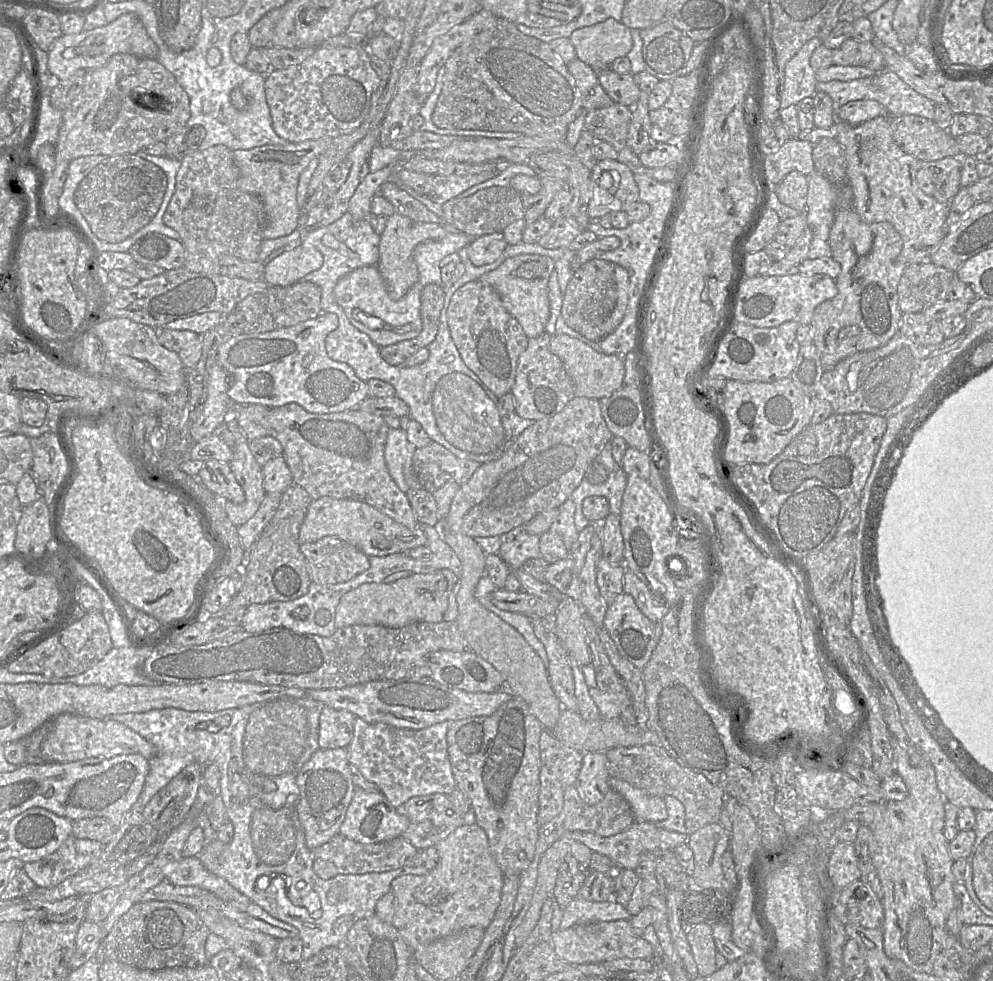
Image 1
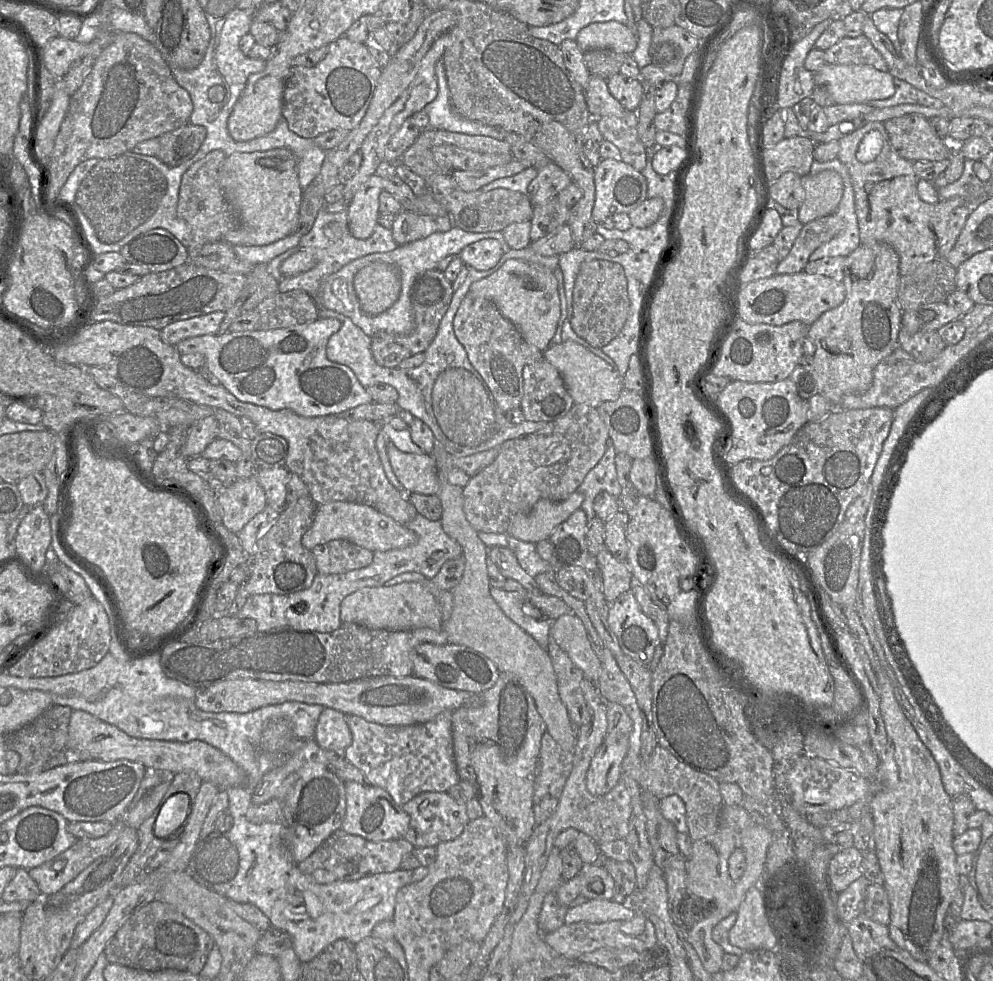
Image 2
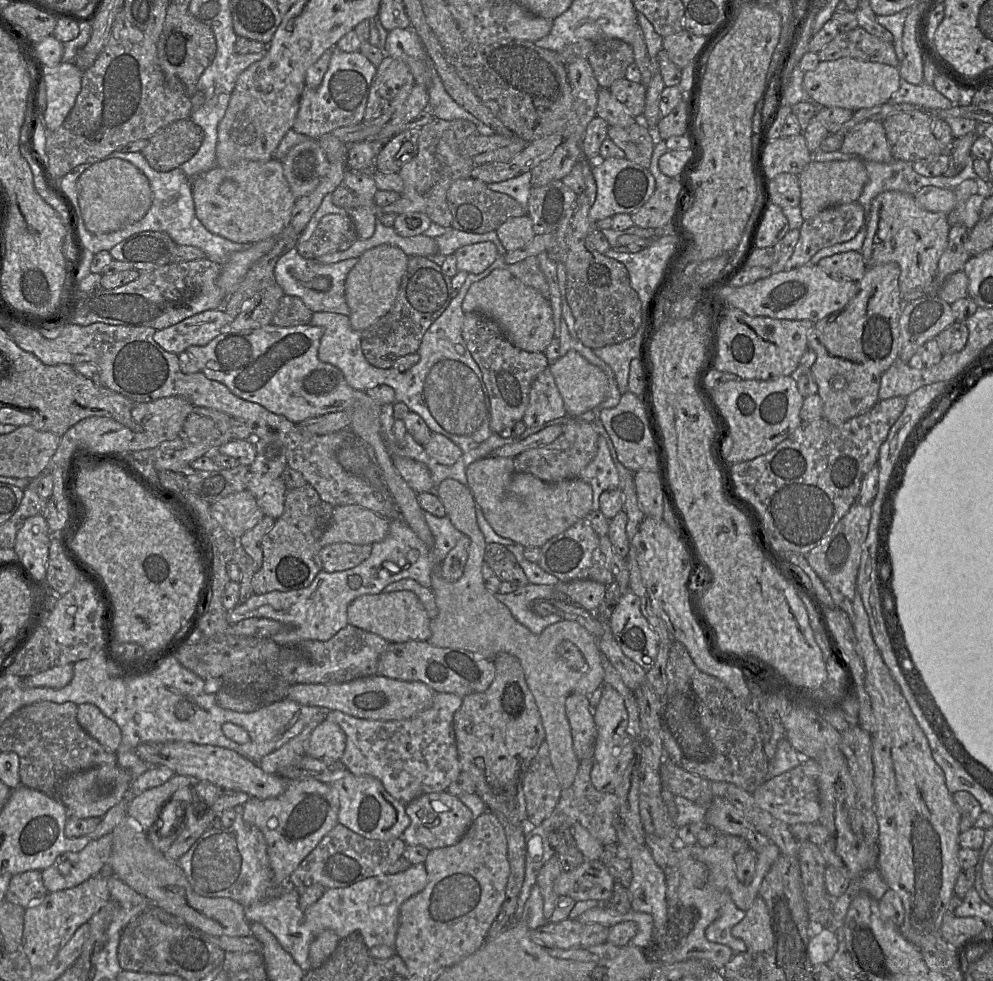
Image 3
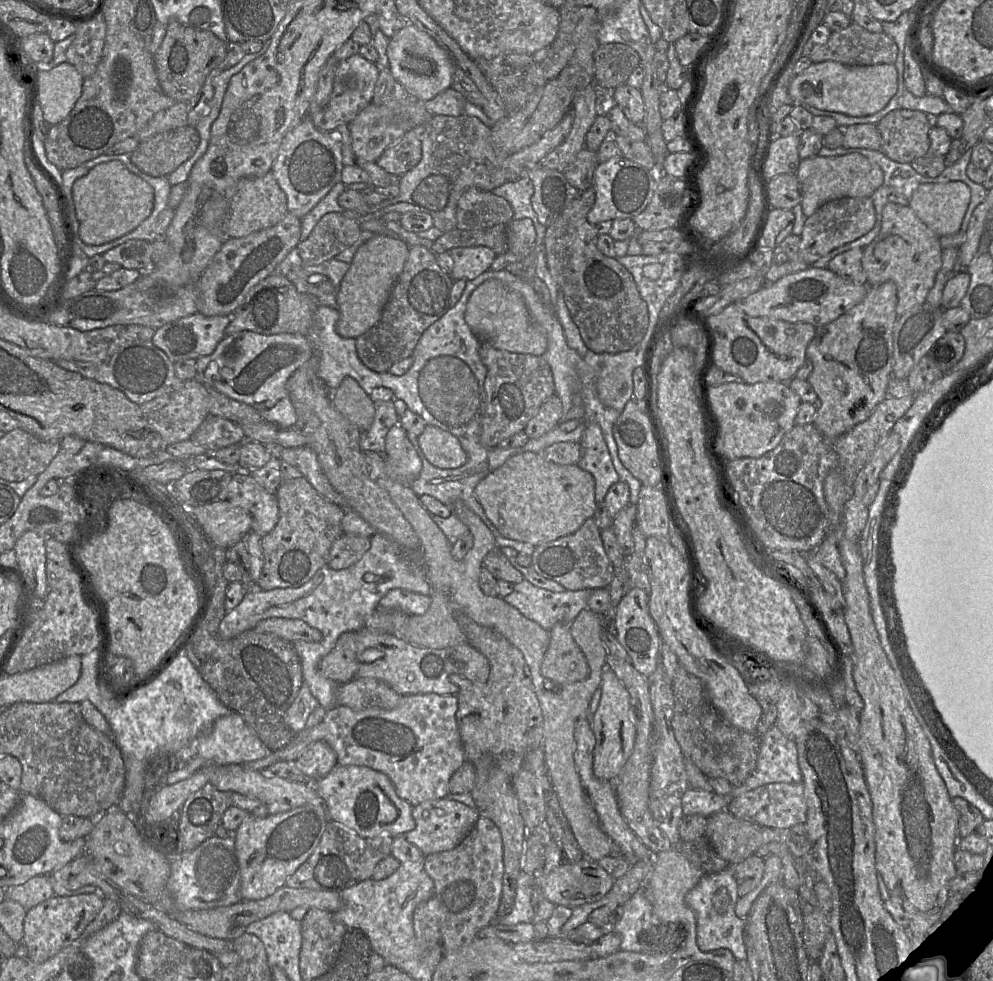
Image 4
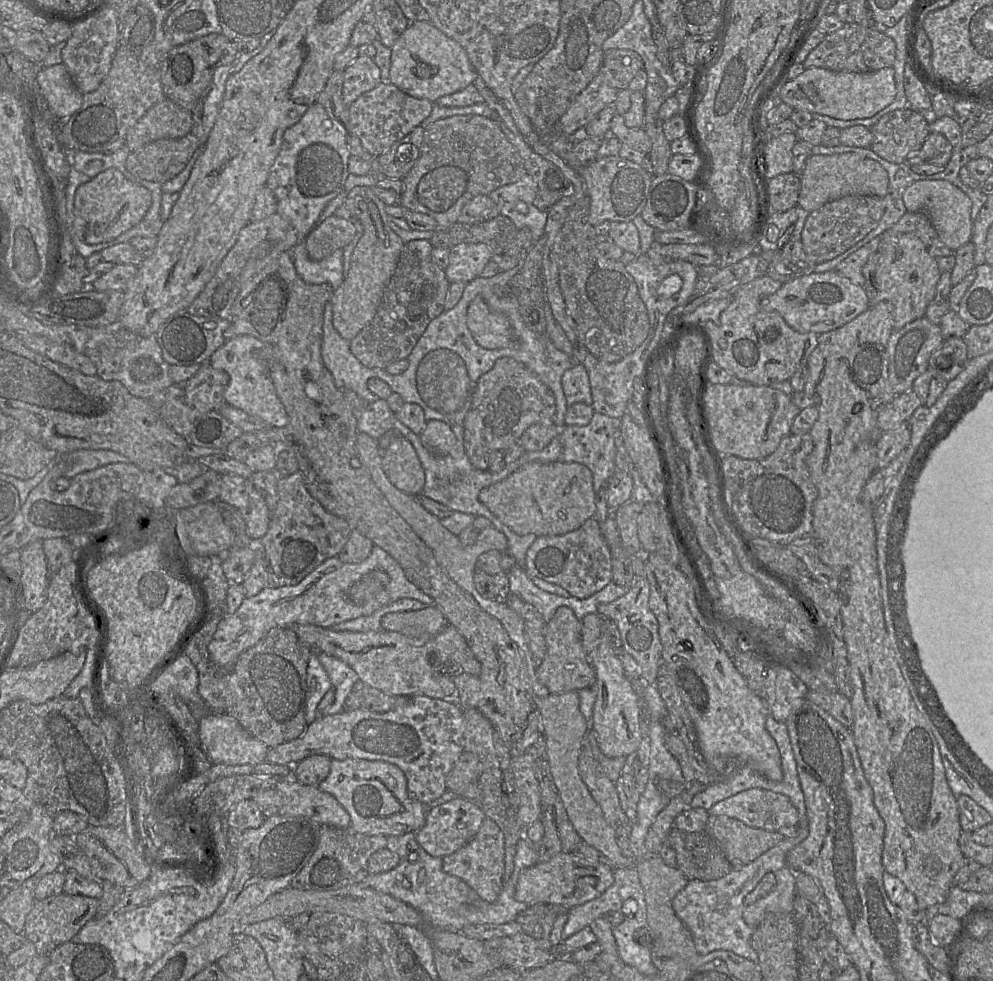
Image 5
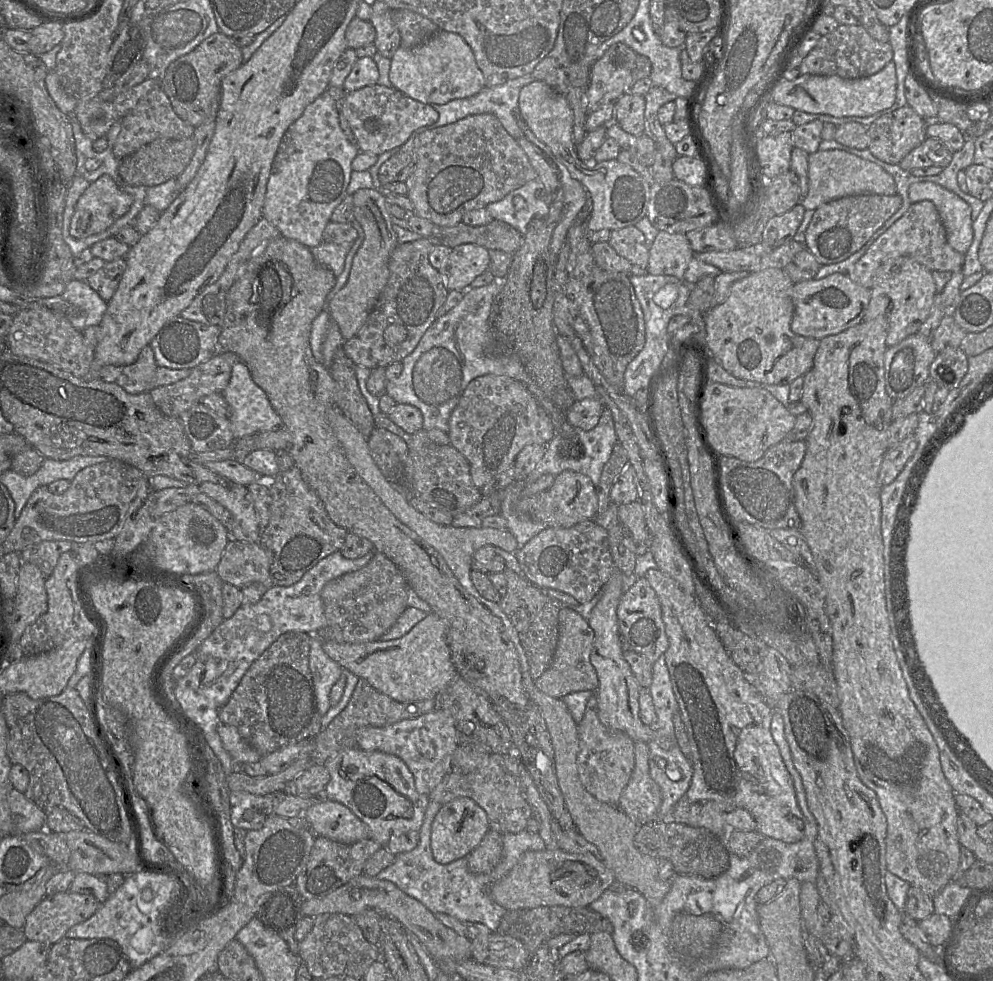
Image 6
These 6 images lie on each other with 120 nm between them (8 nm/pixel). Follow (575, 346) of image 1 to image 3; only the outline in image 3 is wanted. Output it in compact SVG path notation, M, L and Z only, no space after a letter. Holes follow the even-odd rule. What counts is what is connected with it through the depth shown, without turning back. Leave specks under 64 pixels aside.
M575 350L568 351L549 369L571 417L593 410L608 396L606 374Z

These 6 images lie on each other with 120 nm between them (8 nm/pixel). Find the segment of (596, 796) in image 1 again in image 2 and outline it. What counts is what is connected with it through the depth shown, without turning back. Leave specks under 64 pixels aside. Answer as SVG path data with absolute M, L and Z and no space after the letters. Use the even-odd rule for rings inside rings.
M606 703L607 730L586 774L586 787L593 796L602 796L621 778L621 765L627 754L632 720L618 703Z

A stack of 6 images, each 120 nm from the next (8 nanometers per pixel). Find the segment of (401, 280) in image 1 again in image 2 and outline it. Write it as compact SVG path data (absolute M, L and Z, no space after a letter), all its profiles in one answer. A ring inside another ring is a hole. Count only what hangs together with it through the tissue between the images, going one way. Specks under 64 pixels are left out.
M402 210L391 228L393 239L400 246L426 238L438 231L434 218Z

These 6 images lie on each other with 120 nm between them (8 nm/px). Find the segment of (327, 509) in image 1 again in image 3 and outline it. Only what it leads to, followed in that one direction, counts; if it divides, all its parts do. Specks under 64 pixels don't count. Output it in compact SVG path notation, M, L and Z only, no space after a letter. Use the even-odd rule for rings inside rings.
M359 505L334 507L330 526L320 539L321 547L333 543L357 545L380 542L389 532L390 521Z

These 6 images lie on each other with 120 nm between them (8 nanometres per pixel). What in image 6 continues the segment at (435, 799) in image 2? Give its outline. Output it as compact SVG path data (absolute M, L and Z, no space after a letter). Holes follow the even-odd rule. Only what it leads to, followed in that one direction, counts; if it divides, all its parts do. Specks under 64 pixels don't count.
M458 797L441 805L432 822L430 835L430 846L435 861L448 864L467 857L479 845L489 829L486 812L471 798Z

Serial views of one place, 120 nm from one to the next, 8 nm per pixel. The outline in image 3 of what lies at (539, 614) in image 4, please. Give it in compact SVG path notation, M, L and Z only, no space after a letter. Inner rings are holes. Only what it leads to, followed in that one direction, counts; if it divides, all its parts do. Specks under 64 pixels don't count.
M528 583L508 594L496 593L496 598L505 604L511 611L514 618L526 626L534 634L540 634L548 626L564 620L559 614L551 613L542 616L533 611L533 604L541 601L541 603L551 603L556 596L564 594L557 592L554 585L536 585Z

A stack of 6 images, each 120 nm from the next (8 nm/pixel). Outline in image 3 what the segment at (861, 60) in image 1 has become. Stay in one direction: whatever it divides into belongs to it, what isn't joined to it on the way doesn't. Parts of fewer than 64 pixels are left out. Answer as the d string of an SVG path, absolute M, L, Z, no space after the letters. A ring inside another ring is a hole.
M857 27L839 34L817 52L820 61L851 57L899 67L893 43L888 43Z

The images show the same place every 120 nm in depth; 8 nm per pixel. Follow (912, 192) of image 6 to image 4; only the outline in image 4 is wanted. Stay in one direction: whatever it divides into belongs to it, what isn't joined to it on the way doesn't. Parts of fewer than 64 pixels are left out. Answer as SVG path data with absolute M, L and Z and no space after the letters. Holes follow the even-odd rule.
M962 181L923 183L913 191L909 206L924 224L942 237L953 235L959 231L970 198L970 188Z

